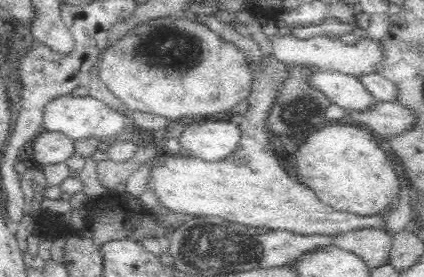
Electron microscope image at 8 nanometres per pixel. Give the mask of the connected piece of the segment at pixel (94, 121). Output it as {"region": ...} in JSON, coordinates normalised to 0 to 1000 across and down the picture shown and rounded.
{"region":[[[158,336],[158,343],[139,343],[106,375],[99,466],[123,477],[144,473],[158,495],[175,505],[231,487],[250,516],[274,498],[300,491],[300,480],[304,480],[295,422],[262,394],[262,386],[252,386],[243,365],[233,365],[233,357],[212,343],[172,350],[165,336]]]}

